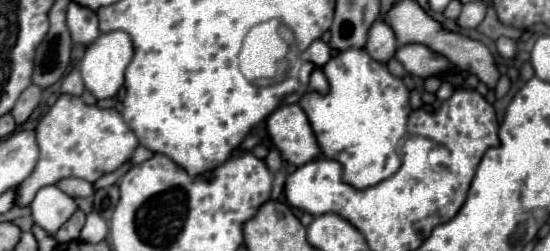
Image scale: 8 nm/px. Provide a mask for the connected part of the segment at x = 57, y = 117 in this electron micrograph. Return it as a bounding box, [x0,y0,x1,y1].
[16,95,138,207]

